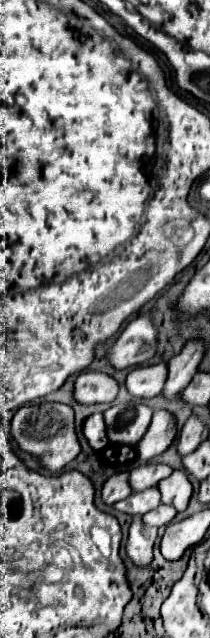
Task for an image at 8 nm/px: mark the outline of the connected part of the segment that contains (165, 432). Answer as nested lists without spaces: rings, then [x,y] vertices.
[[[156,411],[146,435],[140,439],[136,451],[138,461],[148,463],[150,459],[162,455],[176,437],[176,419],[168,411]]]

